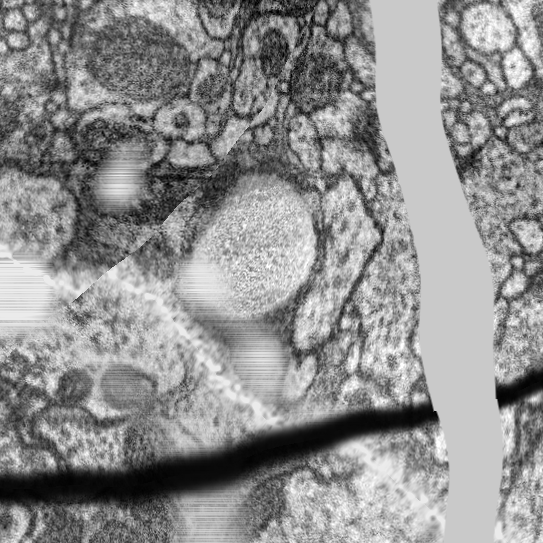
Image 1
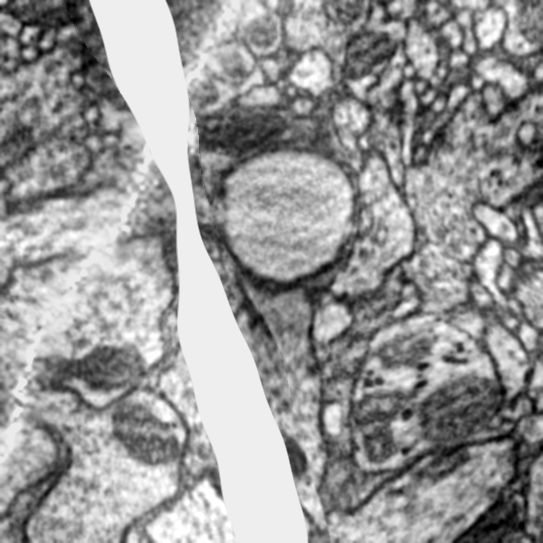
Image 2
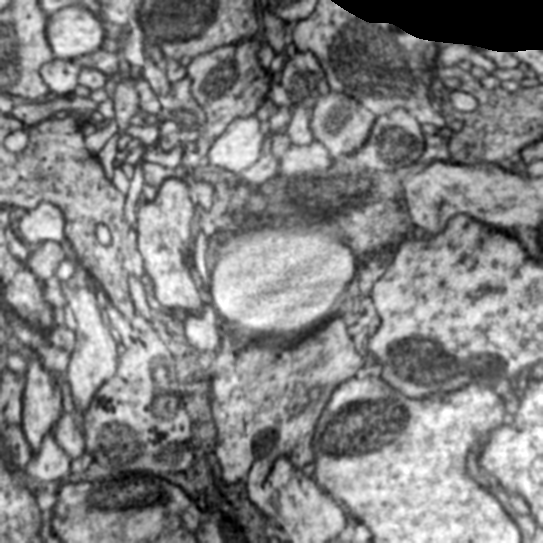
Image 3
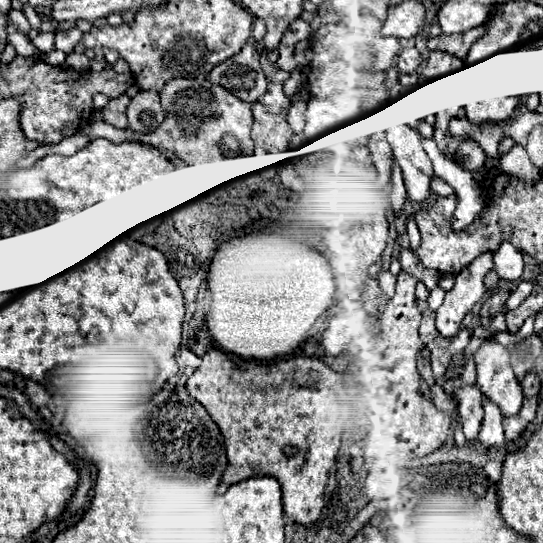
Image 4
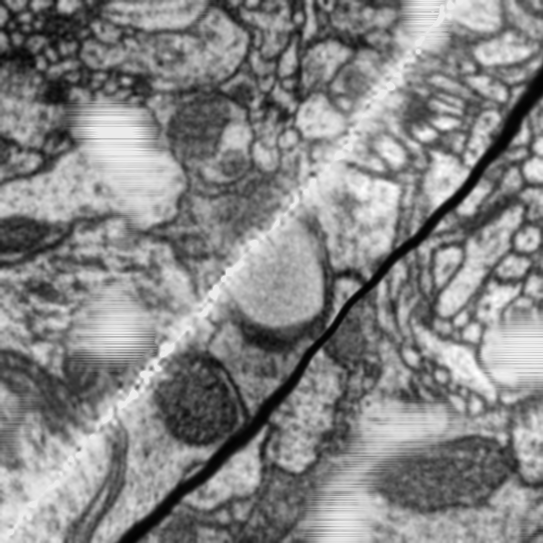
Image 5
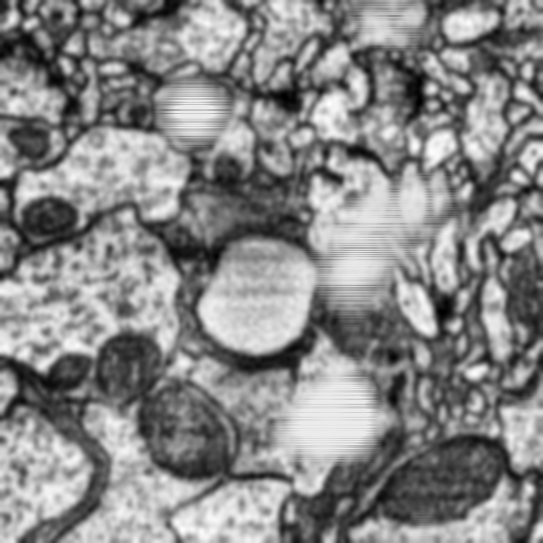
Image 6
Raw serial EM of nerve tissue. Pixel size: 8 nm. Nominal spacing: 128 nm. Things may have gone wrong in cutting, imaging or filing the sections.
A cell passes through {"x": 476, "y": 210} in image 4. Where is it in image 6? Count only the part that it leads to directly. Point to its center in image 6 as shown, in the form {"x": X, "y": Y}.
{"x": 445, "y": 257}

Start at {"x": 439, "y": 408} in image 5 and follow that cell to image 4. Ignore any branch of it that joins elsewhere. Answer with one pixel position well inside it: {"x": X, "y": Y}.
{"x": 442, "y": 400}

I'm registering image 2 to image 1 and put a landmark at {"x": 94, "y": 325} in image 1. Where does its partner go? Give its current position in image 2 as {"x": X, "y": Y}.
{"x": 79, "y": 319}

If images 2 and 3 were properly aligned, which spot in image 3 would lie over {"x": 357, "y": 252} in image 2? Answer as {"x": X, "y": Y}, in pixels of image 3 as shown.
{"x": 188, "y": 279}

